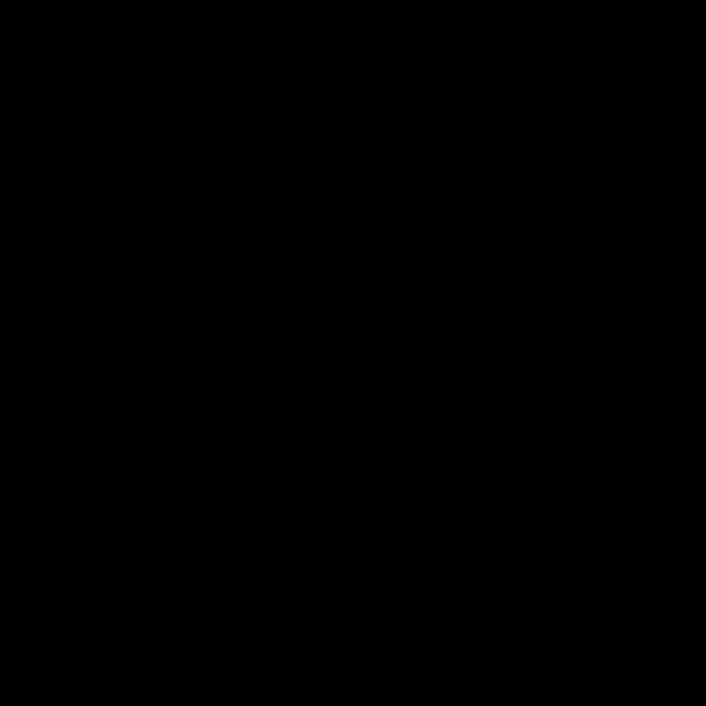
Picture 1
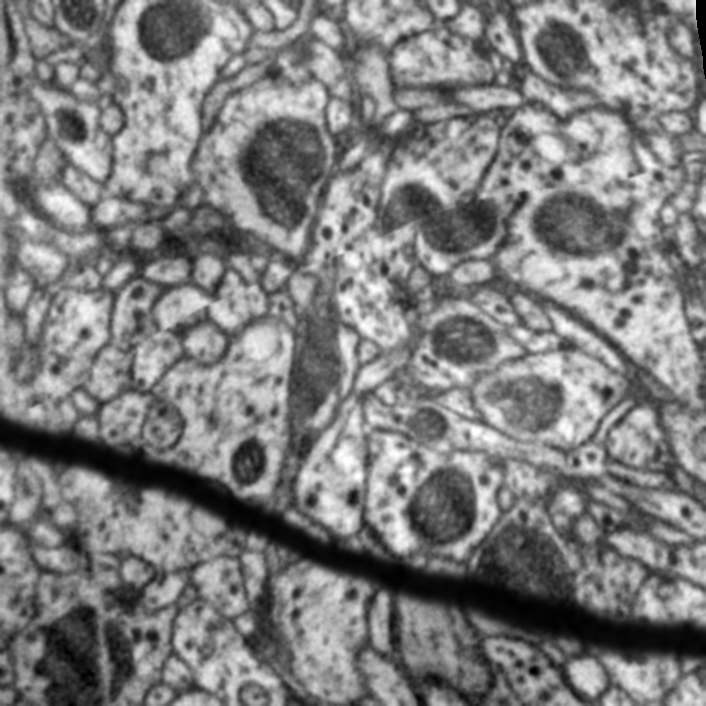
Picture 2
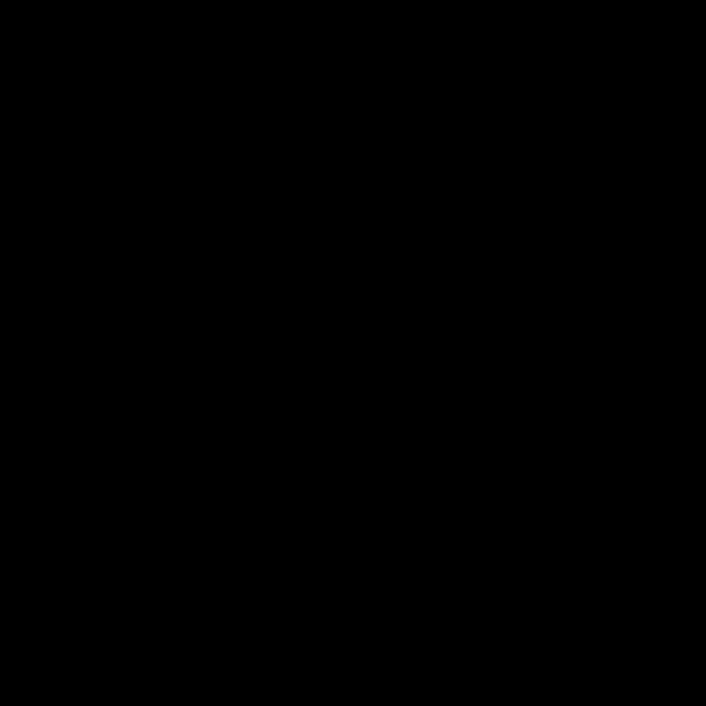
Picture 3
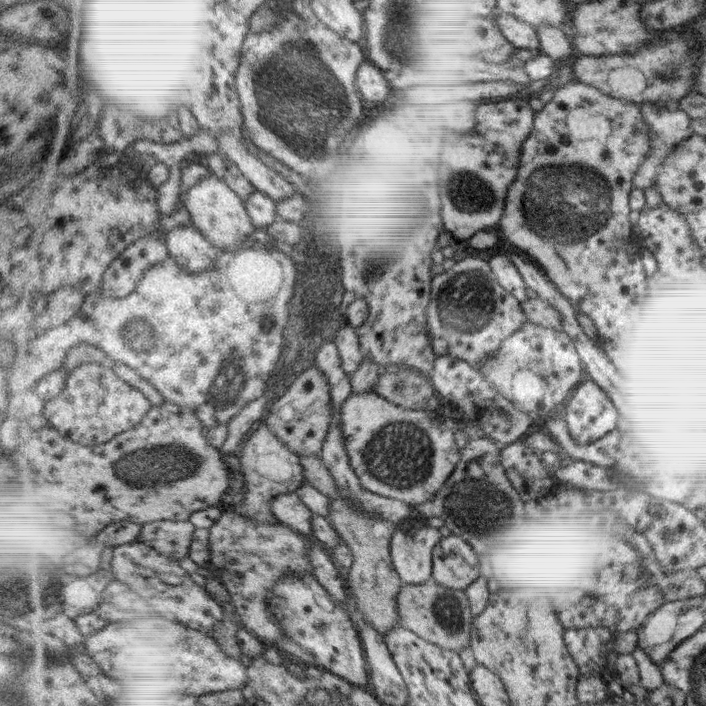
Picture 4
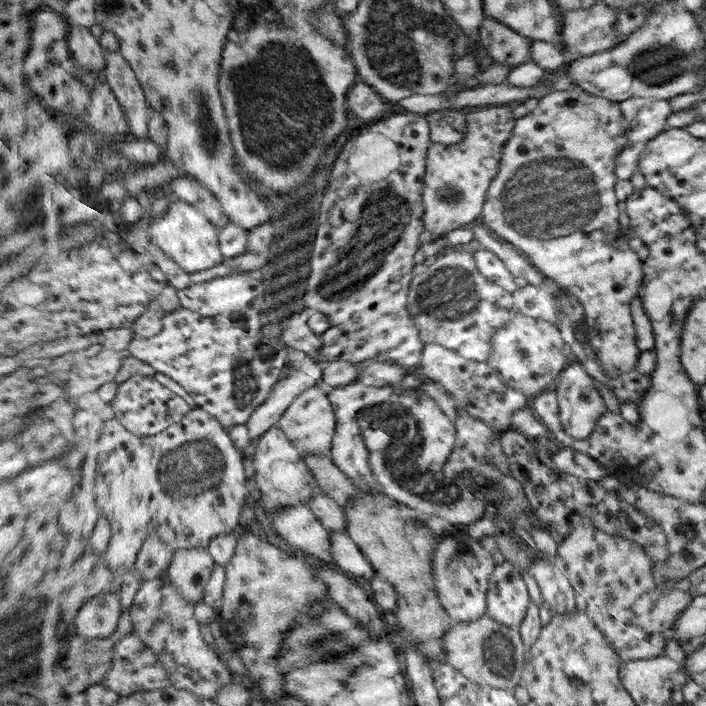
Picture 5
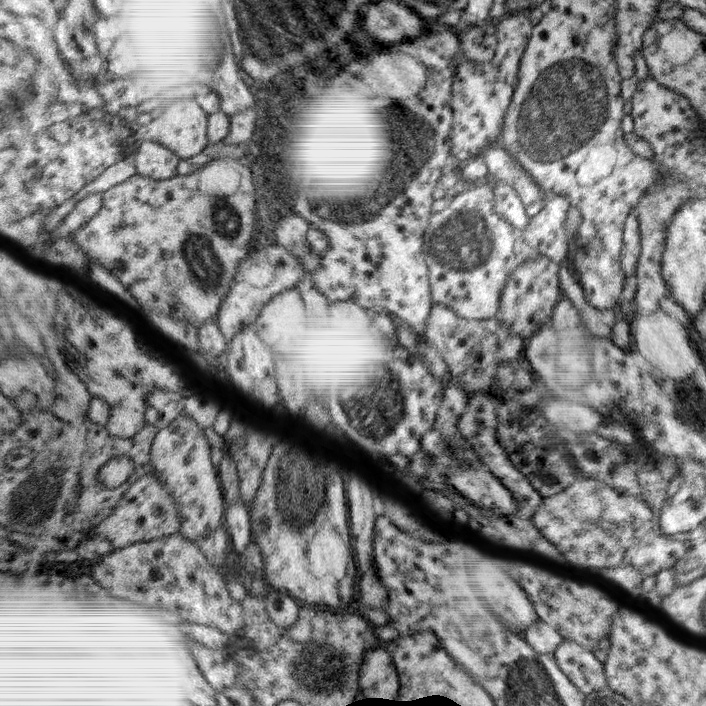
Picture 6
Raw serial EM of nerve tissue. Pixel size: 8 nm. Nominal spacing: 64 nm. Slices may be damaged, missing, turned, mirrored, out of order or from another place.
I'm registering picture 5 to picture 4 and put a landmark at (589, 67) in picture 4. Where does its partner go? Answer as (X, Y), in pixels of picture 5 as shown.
(573, 71)

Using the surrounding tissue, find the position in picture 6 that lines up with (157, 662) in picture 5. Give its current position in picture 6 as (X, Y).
(163, 507)

